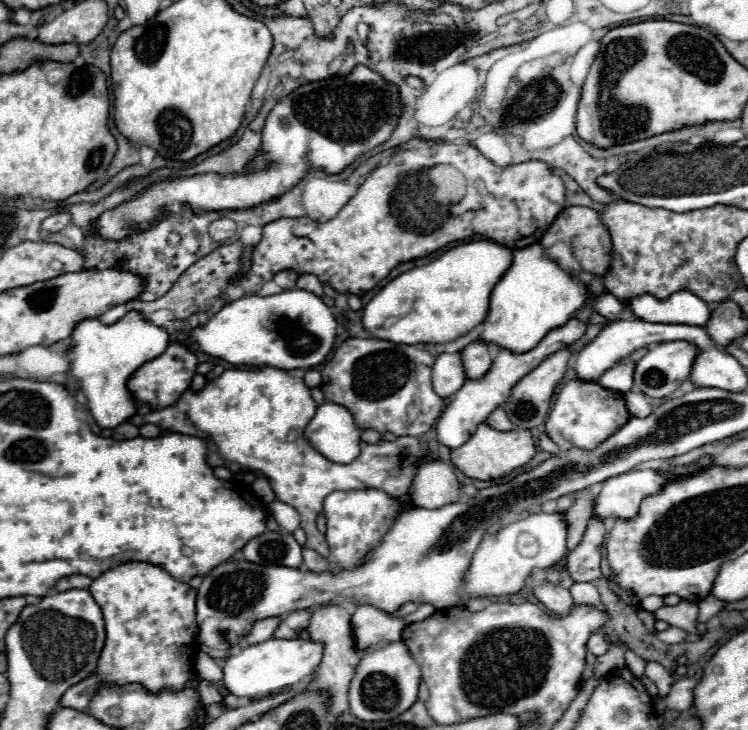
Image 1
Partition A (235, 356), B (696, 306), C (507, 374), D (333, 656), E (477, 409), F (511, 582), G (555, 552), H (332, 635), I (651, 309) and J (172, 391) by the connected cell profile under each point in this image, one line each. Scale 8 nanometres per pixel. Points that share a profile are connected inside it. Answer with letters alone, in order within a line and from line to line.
A
B I
C E
D H
F G
J

